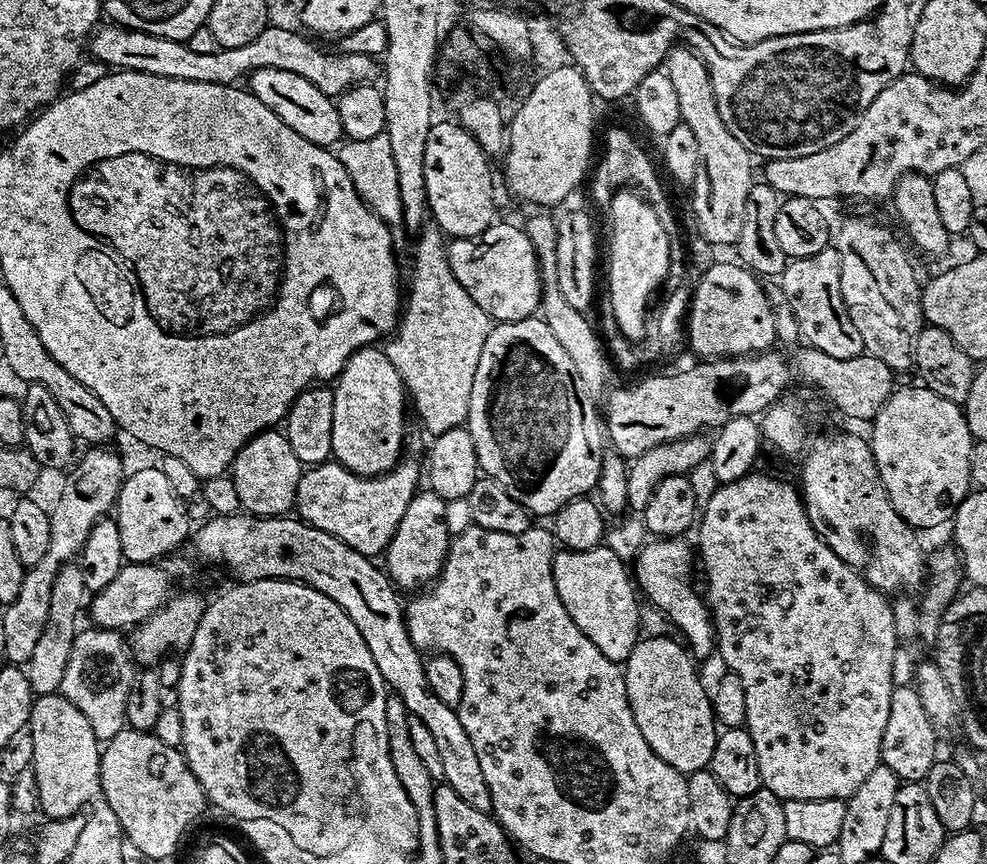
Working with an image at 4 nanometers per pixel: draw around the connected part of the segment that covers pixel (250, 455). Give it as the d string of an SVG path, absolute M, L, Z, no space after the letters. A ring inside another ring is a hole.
M269 430L260 432L253 440L246 442L246 446L242 446L242 450L232 459L230 475L238 490L238 502L245 513L282 516L293 511L302 465L295 457L285 433Z

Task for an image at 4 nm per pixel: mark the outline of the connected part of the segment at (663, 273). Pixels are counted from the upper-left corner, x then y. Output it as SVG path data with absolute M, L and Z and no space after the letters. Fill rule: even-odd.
M620 190L612 197L612 241L608 244L608 284L614 317L618 330L625 339L633 342L643 341L644 331L648 328L648 303L663 280L669 279L668 259L670 237L662 230L658 214L652 205L636 190Z

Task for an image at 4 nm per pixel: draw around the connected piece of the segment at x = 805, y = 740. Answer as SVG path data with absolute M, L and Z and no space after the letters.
M753 470L747 476L738 478L729 484L721 484L720 488L714 495L708 499L703 505L702 511L698 516L698 529L700 528L700 552L698 548L698 560L704 563L704 580L708 585L702 588L702 595L706 601L706 607L710 613L710 623L716 634L715 651L720 652L720 656L724 659L724 668L732 672L738 678L742 678L742 690L746 690L746 727L750 738L754 738L754 751L758 753L758 770L760 771L760 783L763 787L770 789L778 799L783 802L785 800L825 800L826 798L834 798L835 800L847 801L849 797L855 794L855 791L862 786L862 782L866 781L870 772L880 763L880 747L882 746L882 730L886 730L886 718L890 718L890 698L892 697L892 667L894 666L894 654L898 647L896 638L896 619L892 613L892 606L885 593L880 592L876 588L871 588L865 582L864 577L859 572L854 571L846 562L842 562L842 558L838 558L838 554L834 554L834 550L830 550L830 546L826 546L826 542L814 530L814 526L810 522L810 518L804 509L804 501L801 493L798 491L795 483L787 484L784 480L779 480L776 476L763 476L759 470Z

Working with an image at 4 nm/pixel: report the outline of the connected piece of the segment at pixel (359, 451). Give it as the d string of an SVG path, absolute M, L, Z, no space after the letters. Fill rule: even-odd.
M376 346L359 348L358 351L353 352L351 358L346 362L346 366L340 372L338 379L335 381L334 391L336 397L333 402L332 456L335 463L342 465L346 470L350 470L359 476L380 476L383 472L388 472L391 468L395 468L402 456L400 451L404 448L404 398L406 402L406 389L398 370L395 369L394 363L387 357L387 354Z

